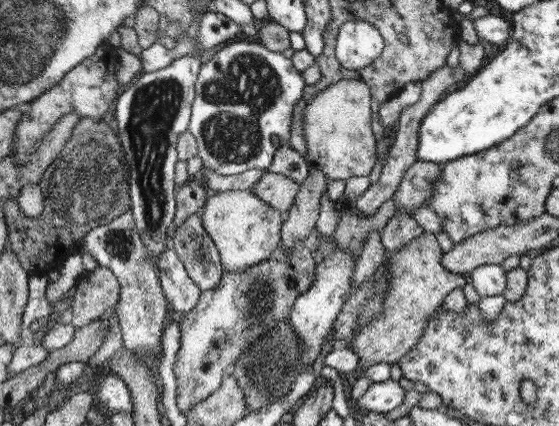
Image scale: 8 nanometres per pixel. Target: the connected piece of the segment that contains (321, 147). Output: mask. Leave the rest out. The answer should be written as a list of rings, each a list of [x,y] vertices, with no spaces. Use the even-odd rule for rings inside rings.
[[[337,81],[329,85],[321,95],[305,107],[303,113],[303,133],[307,143],[307,165],[311,171],[321,169],[327,179],[349,179],[349,177],[369,177],[375,165],[375,141],[369,129],[369,109],[371,93],[367,85],[359,81]]]

